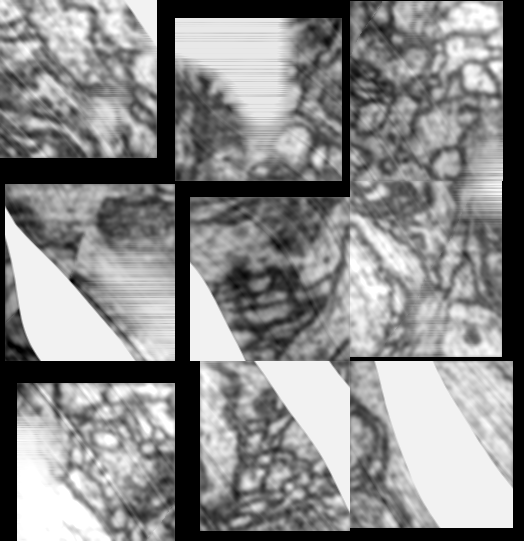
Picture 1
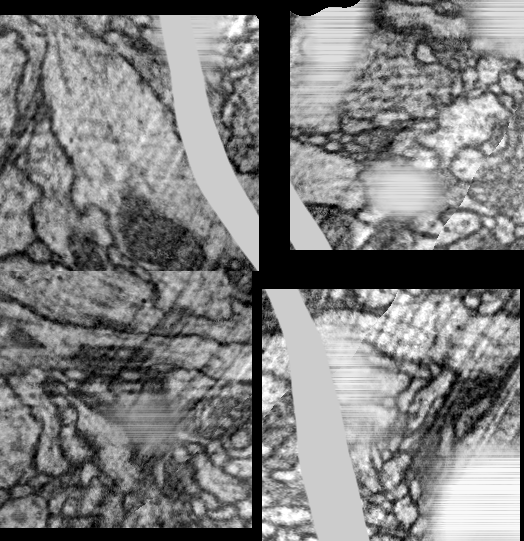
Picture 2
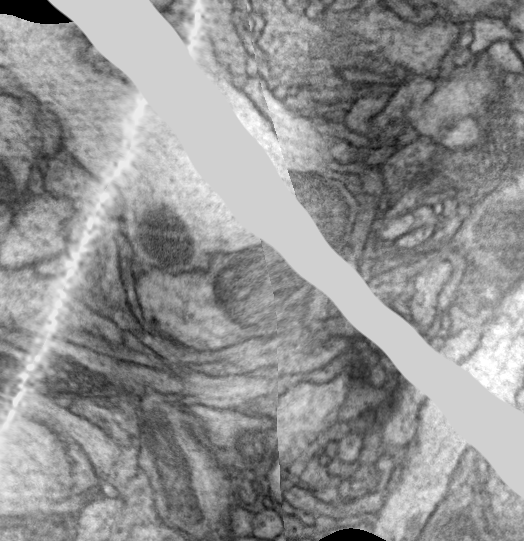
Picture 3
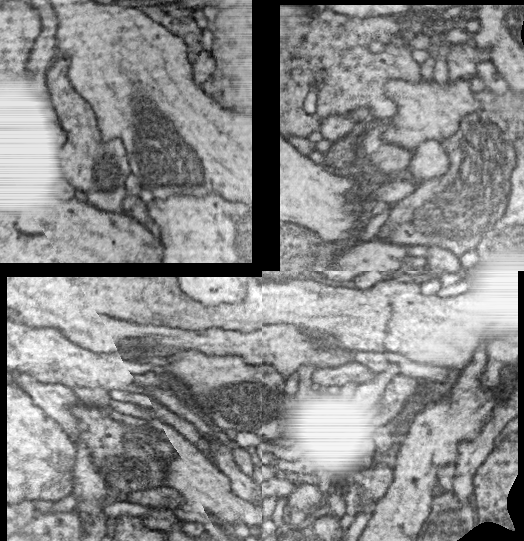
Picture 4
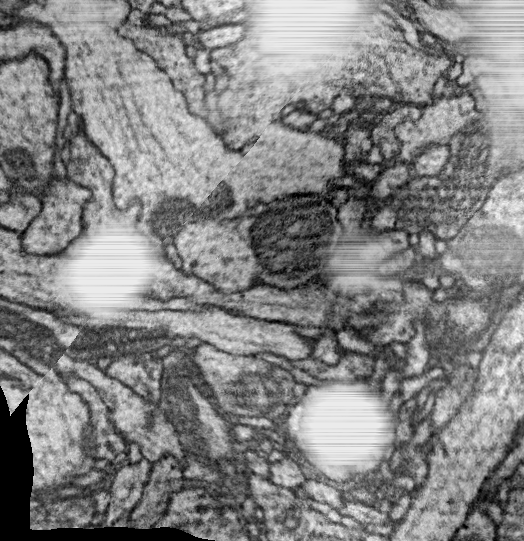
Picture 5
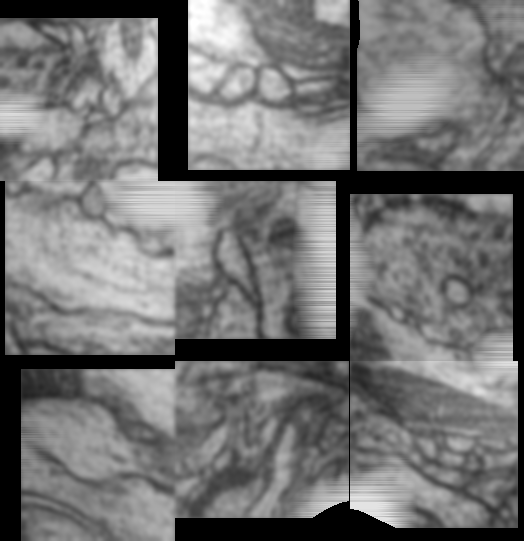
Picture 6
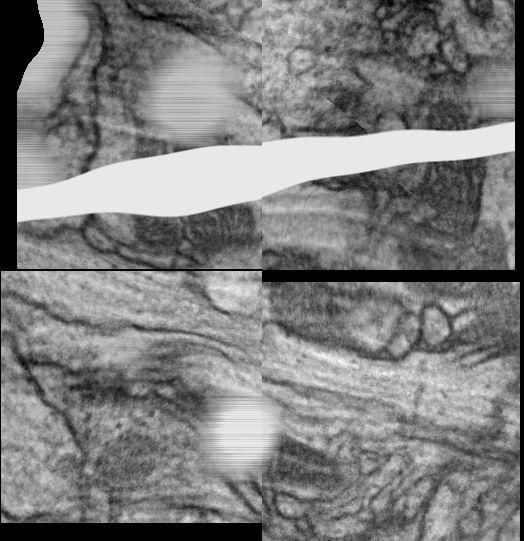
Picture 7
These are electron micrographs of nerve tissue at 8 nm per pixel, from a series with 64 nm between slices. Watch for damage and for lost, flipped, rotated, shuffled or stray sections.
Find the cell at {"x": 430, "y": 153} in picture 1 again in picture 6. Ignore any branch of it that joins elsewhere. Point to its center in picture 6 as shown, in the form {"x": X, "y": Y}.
{"x": 49, "y": 127}

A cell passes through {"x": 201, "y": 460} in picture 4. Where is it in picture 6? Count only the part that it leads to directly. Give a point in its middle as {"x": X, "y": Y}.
{"x": 465, "y": 517}

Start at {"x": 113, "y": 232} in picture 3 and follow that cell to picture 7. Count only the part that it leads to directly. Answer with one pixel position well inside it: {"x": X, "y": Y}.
{"x": 137, "y": 220}

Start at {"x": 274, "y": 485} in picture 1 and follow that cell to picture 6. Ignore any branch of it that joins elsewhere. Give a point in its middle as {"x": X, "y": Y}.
{"x": 448, "y": 459}

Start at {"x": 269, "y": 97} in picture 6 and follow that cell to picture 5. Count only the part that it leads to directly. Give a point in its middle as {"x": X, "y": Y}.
{"x": 427, "y": 240}

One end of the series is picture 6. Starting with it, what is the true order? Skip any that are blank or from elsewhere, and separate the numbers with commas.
6, 7, 4, 2, 5, 3, 1

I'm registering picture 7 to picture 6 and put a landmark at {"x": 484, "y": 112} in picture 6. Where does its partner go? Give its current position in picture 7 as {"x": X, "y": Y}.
{"x": 89, "y": 514}

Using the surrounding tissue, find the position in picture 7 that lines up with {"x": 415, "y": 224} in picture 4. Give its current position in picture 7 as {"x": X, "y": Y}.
{"x": 407, "y": 254}

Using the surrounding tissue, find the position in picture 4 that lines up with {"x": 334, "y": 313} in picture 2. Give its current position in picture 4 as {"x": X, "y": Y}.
{"x": 306, "y": 288}

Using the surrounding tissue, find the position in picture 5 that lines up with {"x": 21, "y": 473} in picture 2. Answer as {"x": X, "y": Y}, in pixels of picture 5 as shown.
{"x": 71, "y": 464}

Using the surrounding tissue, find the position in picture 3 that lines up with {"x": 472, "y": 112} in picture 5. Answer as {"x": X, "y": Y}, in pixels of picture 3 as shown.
{"x": 491, "y": 78}

